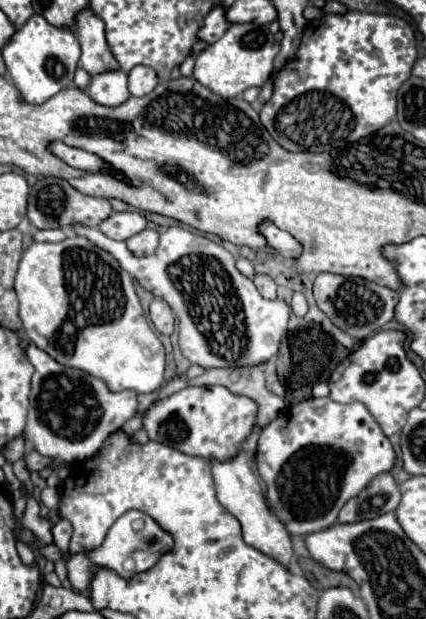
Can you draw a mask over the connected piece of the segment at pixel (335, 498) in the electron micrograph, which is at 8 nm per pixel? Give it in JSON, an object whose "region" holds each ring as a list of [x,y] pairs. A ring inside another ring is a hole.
{"region":[[[330,397],[306,399],[266,425],[258,439],[256,463],[268,485],[268,505],[284,523],[290,535],[310,535],[336,523],[338,511],[350,497],[356,497],[378,473],[388,473],[396,465],[392,443],[382,433],[370,411],[362,403],[338,403]]]}

